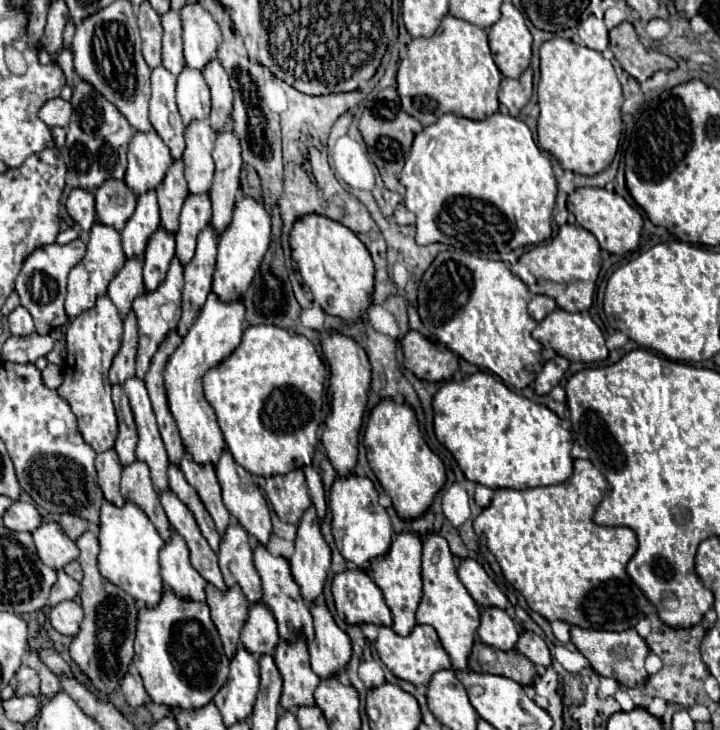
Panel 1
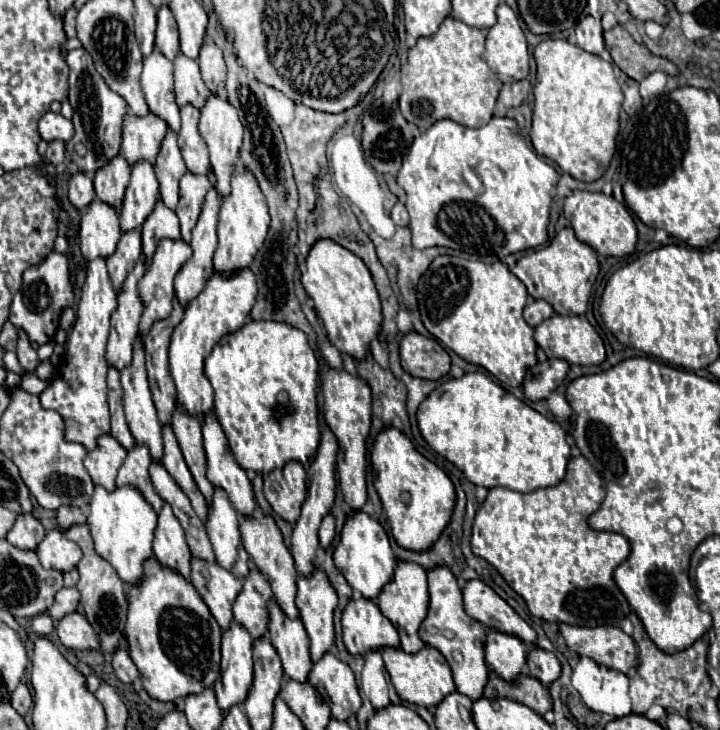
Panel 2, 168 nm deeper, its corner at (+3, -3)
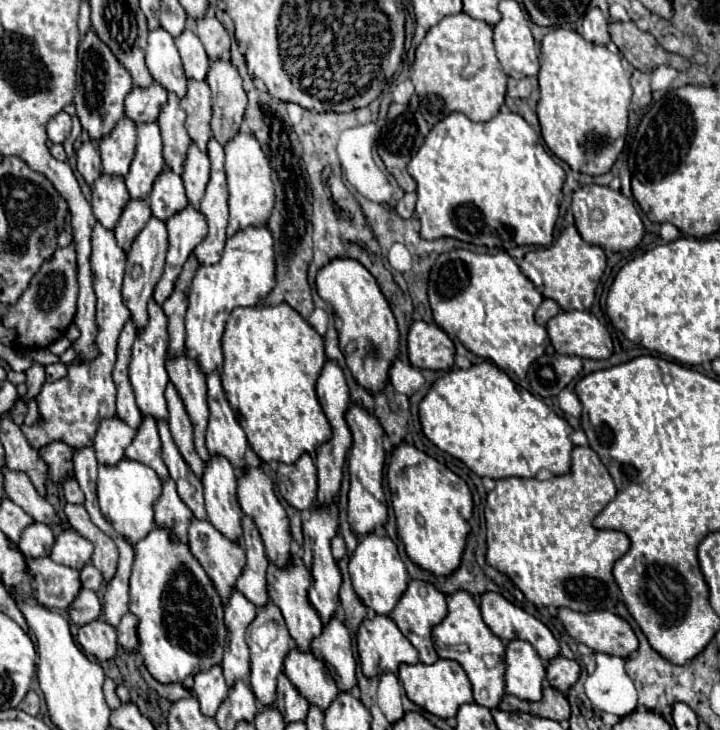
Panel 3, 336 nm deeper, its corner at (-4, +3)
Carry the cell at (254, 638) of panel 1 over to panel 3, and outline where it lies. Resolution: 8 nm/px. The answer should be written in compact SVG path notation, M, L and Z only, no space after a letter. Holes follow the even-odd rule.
M243 517L243 545L247 553L247 565L241 573L241 579L237 579L237 591L241 591L257 609L265 607L267 597L267 555L261 541L261 535L253 521L249 517Z

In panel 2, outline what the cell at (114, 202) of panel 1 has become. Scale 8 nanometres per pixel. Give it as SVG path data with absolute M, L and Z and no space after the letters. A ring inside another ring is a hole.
M118 153L118 157L114 157L114 161L108 161L94 175L96 197L104 203L110 203L114 209L120 209L128 181L130 181L130 165Z

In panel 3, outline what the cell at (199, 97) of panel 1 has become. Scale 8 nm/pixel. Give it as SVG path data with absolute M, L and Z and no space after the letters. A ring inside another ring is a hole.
M185 29L177 39L175 45L179 49L181 61L183 61L183 69L187 79L195 79L195 81L205 81L207 71L209 71L209 57L201 45L201 41L197 39L197 35L191 29Z

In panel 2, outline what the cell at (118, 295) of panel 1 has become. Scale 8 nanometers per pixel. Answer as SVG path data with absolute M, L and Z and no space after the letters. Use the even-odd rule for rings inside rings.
M132 229L132 231L124 231L116 251L106 259L108 263L108 273L110 279L114 283L114 289L120 291L128 271L134 267L134 263L138 261L142 253L142 239L140 239L140 229Z

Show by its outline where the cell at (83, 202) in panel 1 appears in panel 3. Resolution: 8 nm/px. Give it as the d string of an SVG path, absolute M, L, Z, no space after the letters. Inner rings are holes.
M91 141L83 143L77 151L77 171L83 175L89 187L101 177L101 157Z

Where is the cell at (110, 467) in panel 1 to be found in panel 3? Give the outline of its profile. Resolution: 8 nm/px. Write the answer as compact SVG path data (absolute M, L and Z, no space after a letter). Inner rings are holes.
M103 419L93 439L97 461L101 465L117 465L123 459L125 447L133 441L133 435L135 431L127 423L121 423L121 419Z

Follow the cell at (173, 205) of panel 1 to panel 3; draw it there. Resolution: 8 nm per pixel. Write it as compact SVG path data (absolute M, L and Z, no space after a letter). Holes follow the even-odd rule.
M169 93L169 101L163 107L157 123L159 123L161 139L163 139L163 159L173 173L181 175L191 139L183 127L185 111L181 111L177 95Z

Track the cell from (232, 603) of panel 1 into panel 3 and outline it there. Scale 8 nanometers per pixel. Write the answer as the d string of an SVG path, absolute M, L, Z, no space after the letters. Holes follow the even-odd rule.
M193 519L191 521L191 527L189 527L189 549L191 549L193 557L205 569L205 573L209 575L209 579L213 581L213 585L215 585L221 601L223 601L223 605L227 605L229 603L229 597L233 593L233 587L235 587L239 575L245 569L245 551L241 547L241 543L231 543L209 521Z

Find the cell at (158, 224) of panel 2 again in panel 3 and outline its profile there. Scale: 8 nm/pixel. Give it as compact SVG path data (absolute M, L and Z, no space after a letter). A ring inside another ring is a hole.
M165 167L163 173L157 177L149 195L149 207L153 217L163 223L187 207L187 197L181 177L173 175L169 167Z

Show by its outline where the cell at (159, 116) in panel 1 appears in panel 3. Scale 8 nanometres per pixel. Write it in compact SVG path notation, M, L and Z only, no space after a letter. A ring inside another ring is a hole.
M157 29L149 33L149 45L145 49L147 69L155 77L155 81L167 91L175 93L179 99L187 93L187 79L183 73L183 65L173 43L173 37L165 29Z

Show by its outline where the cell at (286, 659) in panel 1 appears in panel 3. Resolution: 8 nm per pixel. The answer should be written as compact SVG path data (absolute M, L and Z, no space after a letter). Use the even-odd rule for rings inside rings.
M293 555L291 559L291 565L285 567L285 569L279 569L279 567L273 567L269 565L269 571L267 571L267 591L269 591L269 601L273 605L279 607L283 619L285 619L285 625L287 625L287 631L289 635L293 637L293 641L297 643L297 649L299 651L309 651L311 649L311 641L321 635L323 631L323 623L317 615L317 611L309 605L307 601L307 589L309 589L309 583L311 583L311 575L309 571L305 569L303 561Z

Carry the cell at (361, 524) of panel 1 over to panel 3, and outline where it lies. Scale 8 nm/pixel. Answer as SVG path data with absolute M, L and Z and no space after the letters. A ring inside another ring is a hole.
M367 533L359 537L357 549L349 559L349 575L361 601L367 607L375 609L375 613L379 615L389 615L393 611L395 603L405 593L409 583L409 573L399 557L397 545L387 535L379 535L379 533Z

